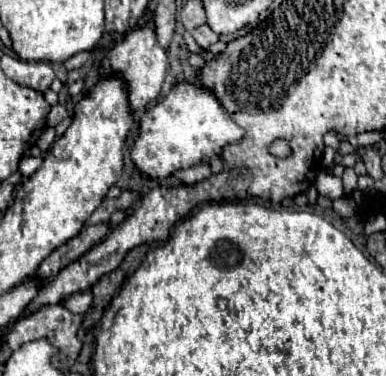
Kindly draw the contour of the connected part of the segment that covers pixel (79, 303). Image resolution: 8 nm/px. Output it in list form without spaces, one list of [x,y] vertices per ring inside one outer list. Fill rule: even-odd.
[[[76,292],[70,298],[66,298],[62,304],[74,314],[86,314],[92,304],[92,294],[90,292]]]

